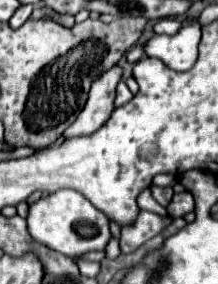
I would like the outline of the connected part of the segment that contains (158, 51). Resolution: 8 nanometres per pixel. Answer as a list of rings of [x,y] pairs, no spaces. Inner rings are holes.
[[[188,24],[174,36],[152,36],[144,52],[146,56],[162,60],[168,68],[176,72],[190,70],[190,66],[198,60],[198,44],[200,44],[200,24]]]

